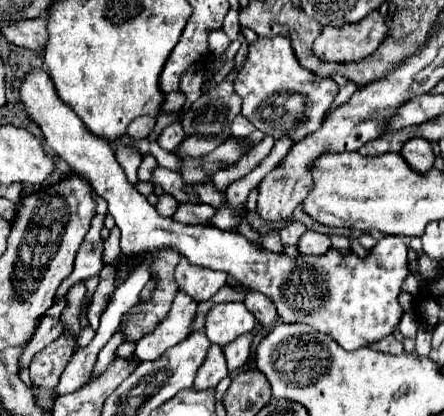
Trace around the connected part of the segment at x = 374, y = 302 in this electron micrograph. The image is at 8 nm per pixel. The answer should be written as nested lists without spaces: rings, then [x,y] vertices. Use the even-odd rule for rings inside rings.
[[[29,69],[21,81],[19,93],[27,117],[39,125],[45,143],[67,161],[75,173],[83,175],[93,185],[93,191],[109,203],[109,213],[121,229],[121,251],[125,255],[141,255],[163,247],[177,249],[193,265],[223,271],[229,275],[229,281],[269,297],[281,323],[305,323],[333,337],[347,351],[367,347],[373,341],[393,335],[397,329],[403,317],[399,293],[405,279],[411,275],[405,237],[385,235],[367,257],[359,257],[353,251],[343,255],[335,247],[329,247],[325,255],[289,257],[285,253],[263,249],[237,231],[175,223],[169,217],[161,217],[135,185],[127,181],[113,149],[99,137],[93,137],[85,125],[81,125],[81,119],[57,97],[45,69]]]

